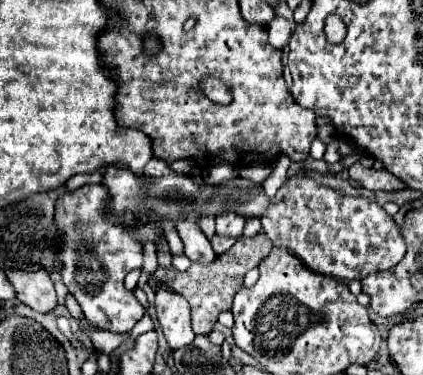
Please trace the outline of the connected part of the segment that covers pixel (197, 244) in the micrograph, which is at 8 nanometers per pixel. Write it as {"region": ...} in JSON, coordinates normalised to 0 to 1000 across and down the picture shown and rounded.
{"region":[[[435,584],[426,595],[416,595],[416,616],[435,648],[435,680],[454,696],[454,701],[473,701],[473,707],[496,707],[511,691],[511,675],[492,643],[492,632],[478,621],[478,611],[463,595],[435,595]]]}

